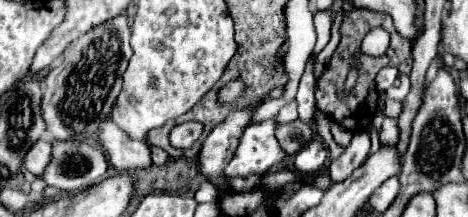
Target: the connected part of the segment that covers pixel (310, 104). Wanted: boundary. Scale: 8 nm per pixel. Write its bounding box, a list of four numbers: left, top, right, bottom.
[295,55,317,126]

